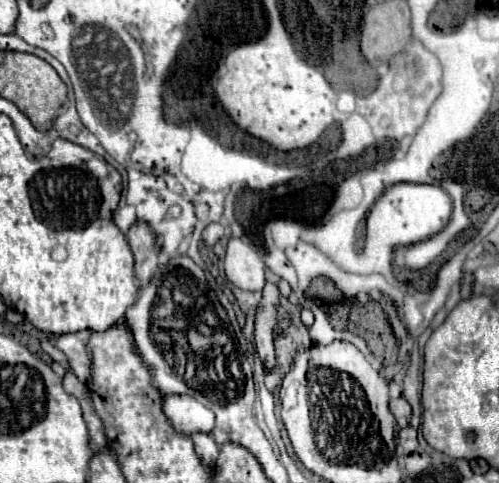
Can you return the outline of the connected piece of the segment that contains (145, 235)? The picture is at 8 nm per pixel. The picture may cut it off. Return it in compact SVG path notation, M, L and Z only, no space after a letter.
M135 223L127 233L127 241L135 257L135 279L141 283L151 281L151 275L157 271L157 247L149 225Z

